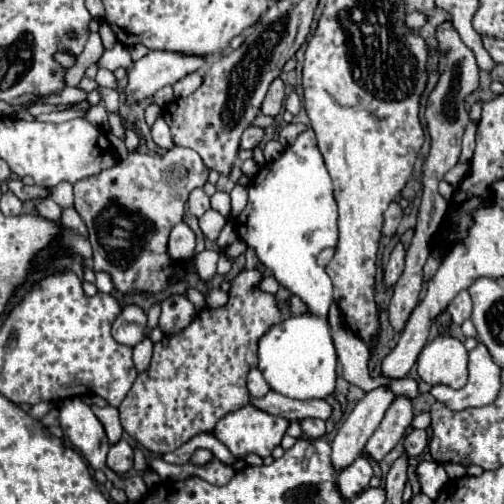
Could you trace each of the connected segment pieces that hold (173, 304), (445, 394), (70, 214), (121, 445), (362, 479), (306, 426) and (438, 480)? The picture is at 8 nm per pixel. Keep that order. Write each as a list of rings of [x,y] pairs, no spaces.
[[[170,295],[162,301],[162,315],[160,315],[160,329],[166,335],[174,335],[180,329],[188,327],[194,319],[196,309],[186,295]]]
[[[482,341],[476,345],[476,349],[470,351],[468,369],[470,369],[470,377],[462,389],[436,385],[430,389],[430,393],[452,411],[490,405],[500,391],[502,367],[494,363],[488,347]]]
[[[72,207],[64,209],[64,213],[62,213],[62,225],[68,227],[68,229],[72,229],[72,231],[76,231],[82,237],[88,237],[88,231],[86,231],[86,225],[84,225],[82,217]]]
[[[124,439],[118,441],[116,445],[110,447],[106,463],[108,463],[108,467],[114,473],[126,473],[126,471],[130,471],[132,465],[134,465],[134,451],[132,451],[132,447]]]
[[[354,461],[338,473],[338,489],[344,499],[352,499],[362,493],[372,477],[372,467],[368,461]]]
[[[304,419],[300,425],[310,439],[318,439],[326,433],[326,425],[324,425],[322,419]]]
[[[422,461],[416,467],[416,477],[418,477],[418,483],[422,487],[422,493],[426,493],[430,499],[436,499],[440,489],[448,481],[444,467],[436,461]]]

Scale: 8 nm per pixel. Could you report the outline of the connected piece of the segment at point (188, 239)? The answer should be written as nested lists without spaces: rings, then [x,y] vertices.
[[[178,223],[168,239],[168,255],[174,261],[190,259],[194,255],[194,233],[186,223]]]

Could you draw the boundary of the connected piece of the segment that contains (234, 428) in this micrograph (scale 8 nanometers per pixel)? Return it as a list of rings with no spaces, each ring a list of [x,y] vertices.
[[[246,405],[238,411],[232,411],[230,415],[224,415],[216,423],[212,435],[216,439],[220,439],[236,459],[244,459],[250,453],[256,453],[260,457],[268,457],[272,453],[272,449],[280,445],[282,437],[286,435],[288,425],[290,425],[288,419],[282,419],[282,417],[276,417],[276,415],[266,415],[266,411],[258,411],[258,407]]]

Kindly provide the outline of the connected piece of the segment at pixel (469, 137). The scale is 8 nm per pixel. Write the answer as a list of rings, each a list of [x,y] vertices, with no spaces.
[[[470,121],[468,127],[466,127],[466,133],[464,133],[464,141],[462,141],[460,161],[470,161],[470,159],[472,159],[474,147],[476,147],[476,129],[478,129],[478,123]]]

